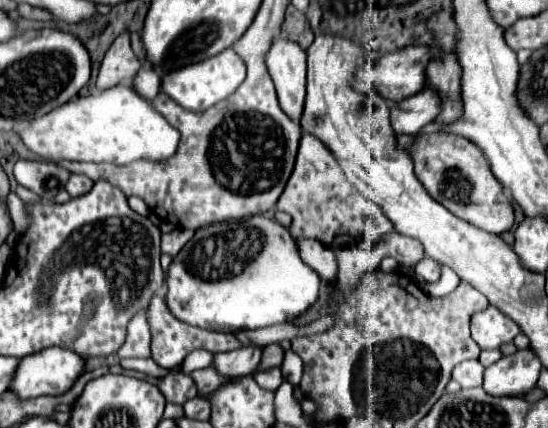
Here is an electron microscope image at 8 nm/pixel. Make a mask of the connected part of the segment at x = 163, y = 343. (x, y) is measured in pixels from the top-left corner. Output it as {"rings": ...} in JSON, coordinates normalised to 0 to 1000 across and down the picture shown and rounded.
{"rings":[[[281,689],[270,717],[270,745],[274,745],[274,769],[277,769],[277,839],[303,862],[321,862],[328,843],[350,820],[350,815],[376,815],[383,825],[398,820],[427,820],[438,815],[442,801],[431,792],[427,778],[398,778],[398,773],[380,773],[365,764],[339,759],[332,750],[321,750],[321,741],[310,731],[303,699],[292,689]]]}

